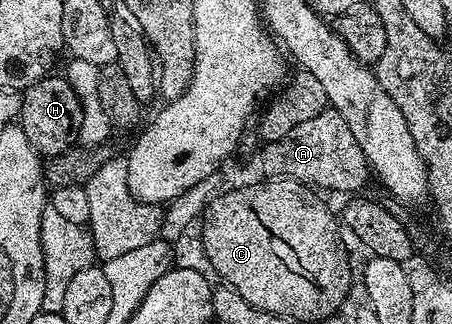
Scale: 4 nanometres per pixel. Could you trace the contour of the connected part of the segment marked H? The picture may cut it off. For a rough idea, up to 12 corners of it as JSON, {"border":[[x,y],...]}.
{"border":[[68,77],[25,87],[19,124],[50,160],[74,147],[81,101]]}

